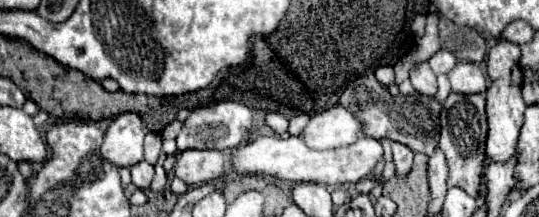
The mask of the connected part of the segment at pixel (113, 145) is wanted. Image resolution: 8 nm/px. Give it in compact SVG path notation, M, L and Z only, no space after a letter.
M126 112L112 120L104 134L102 156L114 166L134 166L142 160L142 142L146 126L138 114Z

